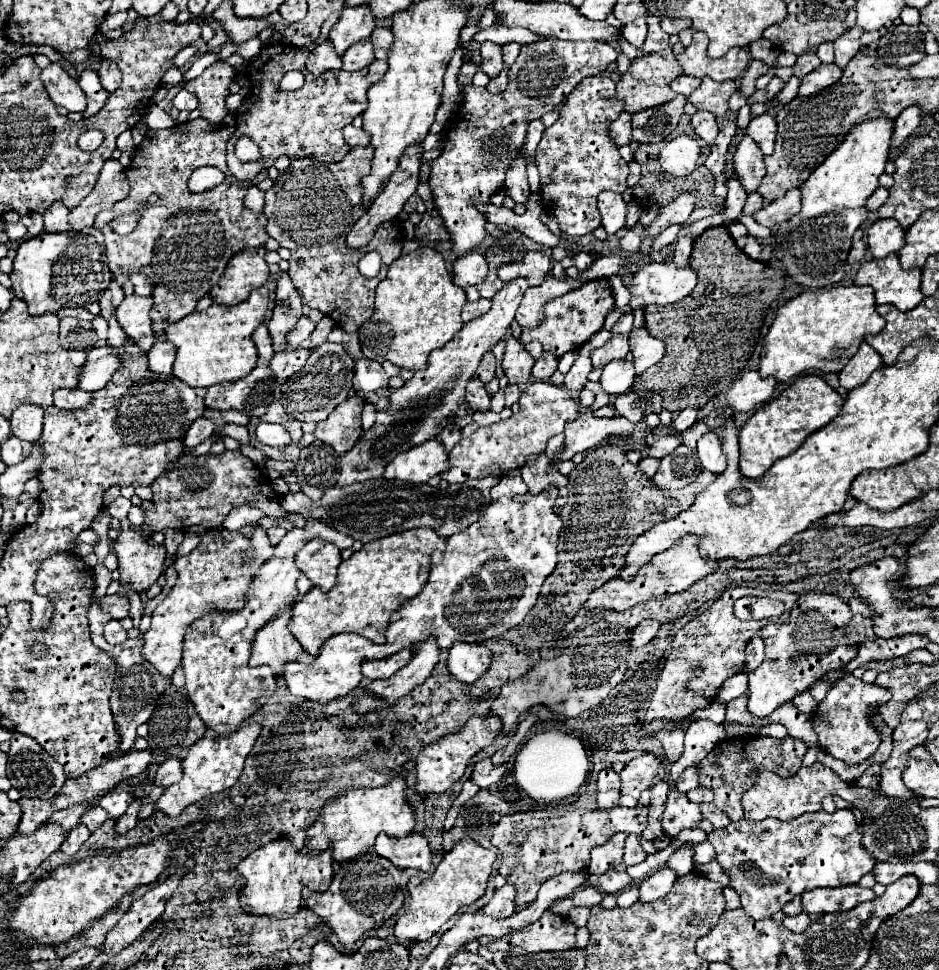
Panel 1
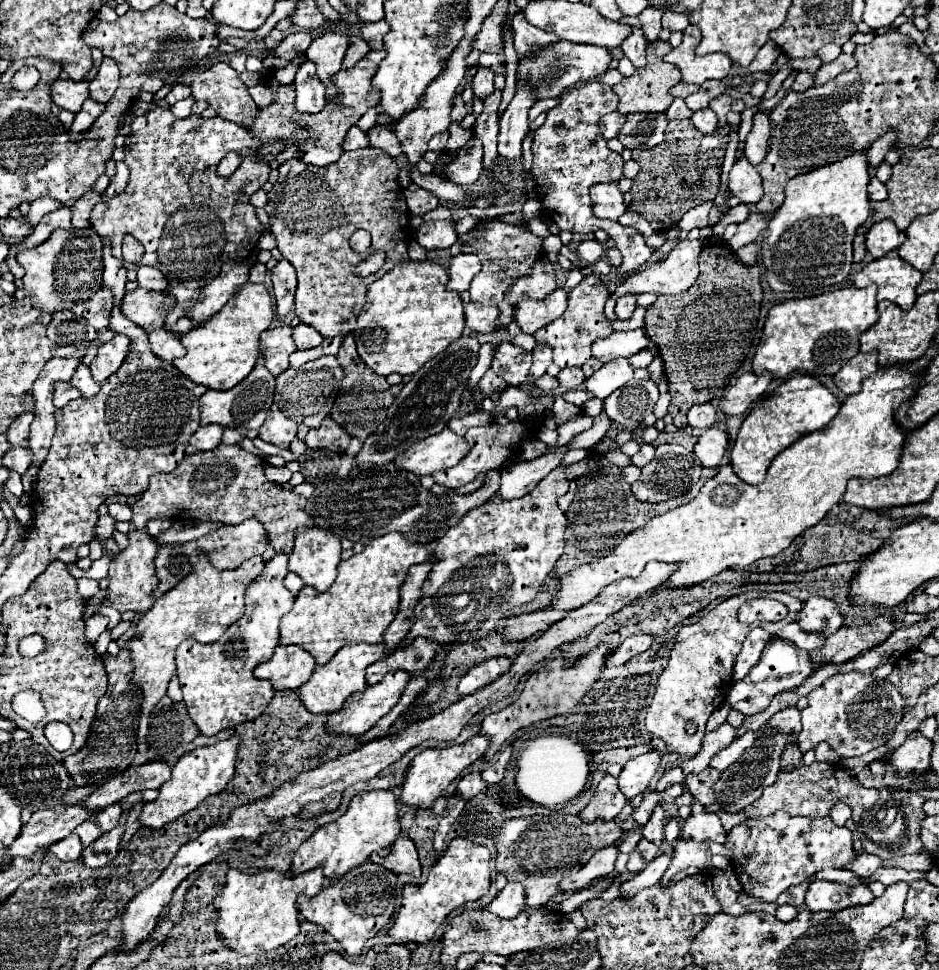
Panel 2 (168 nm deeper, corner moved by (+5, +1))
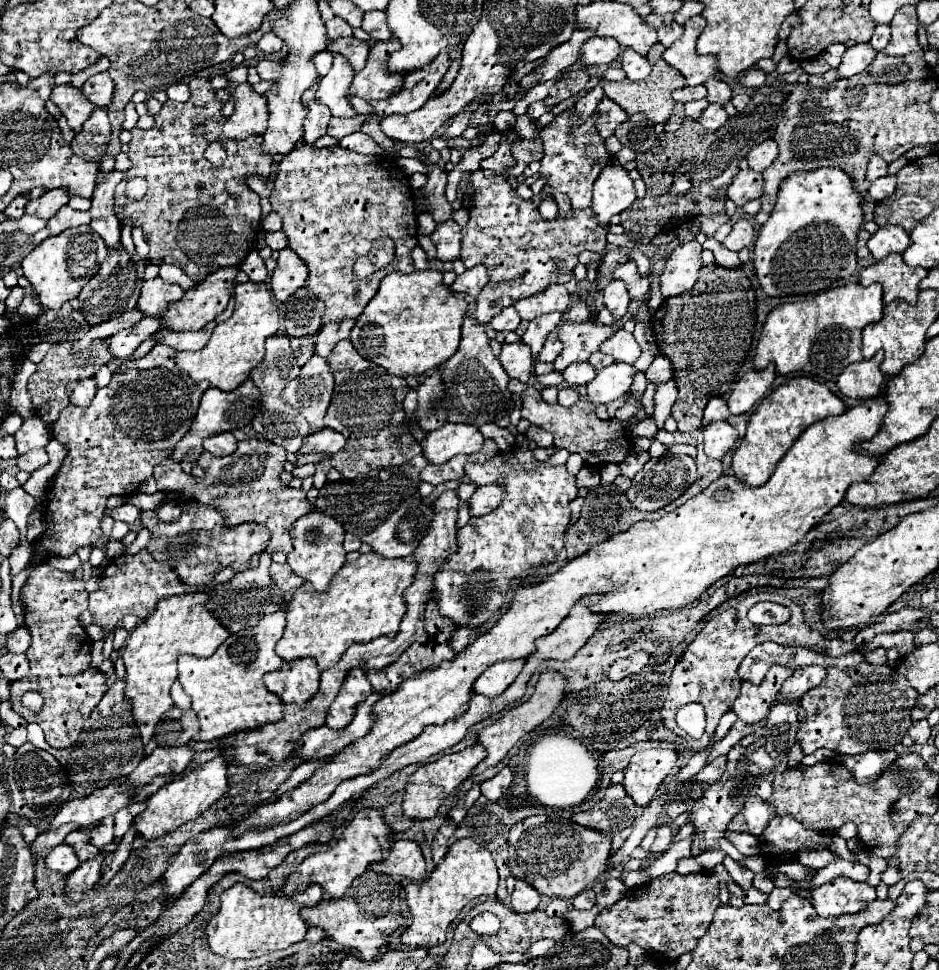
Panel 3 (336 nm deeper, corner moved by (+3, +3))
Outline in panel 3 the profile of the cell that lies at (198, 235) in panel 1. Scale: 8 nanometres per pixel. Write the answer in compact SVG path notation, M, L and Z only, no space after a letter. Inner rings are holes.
M191 79L189 81L190 98L187 103L165 101L161 111L155 115L155 125L147 131L133 127L131 141L129 141L129 161L131 167L127 171L127 179L143 177L147 181L147 193L139 201L131 201L123 189L115 193L115 215L119 217L121 225L139 227L147 245L151 247L149 261L159 263L173 263L179 265L193 281L199 285L203 277L209 277L219 267L235 265L239 267L249 251L255 249L257 237L261 231L261 207L259 195L247 189L247 173L271 173L271 157L263 157L259 153L261 137L247 137L245 141L225 141L223 147L227 151L227 159L221 165L213 165L205 159L205 147L215 141L223 129L225 117L221 115L221 103L215 99L215 91L209 87L209 79ZM203 123L207 129L205 137L195 137L193 127Z

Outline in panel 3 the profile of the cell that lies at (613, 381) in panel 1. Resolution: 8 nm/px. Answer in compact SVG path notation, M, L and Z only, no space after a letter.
M613 363L605 369L601 369L597 373L597 377L593 381L587 383L587 397L595 403L595 405L607 405L613 399L623 397L635 377L637 369L629 363Z

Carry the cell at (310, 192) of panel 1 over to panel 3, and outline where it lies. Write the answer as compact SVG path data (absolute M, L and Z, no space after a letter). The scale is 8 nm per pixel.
M299 145L291 153L287 153L287 157L281 159L279 175L275 179L275 189L271 191L269 201L273 205L273 211L277 211L283 219L283 233L289 239L289 247L299 255L299 259L303 259L303 263L309 269L305 289L311 289L311 293L315 293L315 297L319 297L319 301L325 303L323 325L331 321L357 319L363 313L365 305L377 293L379 281L383 279L387 269L381 269L379 273L373 273L367 279L357 279L353 275L353 263L357 261L357 257L369 253L371 243L377 237L389 235L395 241L393 271L415 271L409 253L417 245L419 235L417 203L413 203L413 189L409 187L405 169L387 155L361 155L339 145L325 149Z

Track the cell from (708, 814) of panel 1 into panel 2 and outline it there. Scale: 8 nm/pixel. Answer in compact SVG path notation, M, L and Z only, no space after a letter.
M715 809L715 813L719 815L719 819L721 819L725 831L731 831L735 825L747 821L747 817L745 817L743 813L725 813L725 811L721 811L721 809Z

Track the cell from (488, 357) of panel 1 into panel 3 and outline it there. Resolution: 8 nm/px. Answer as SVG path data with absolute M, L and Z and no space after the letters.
M509 381L509 389L511 393L519 393L521 401L523 401L523 411L527 409L527 415L523 415L523 419L531 421L533 425L549 431L555 437L555 447L565 447L571 453L579 453L583 455L583 461L587 465L603 465L603 463L621 463L631 445L627 439L627 429L621 421L617 419L609 419L609 421L601 421L595 415L595 405L589 399L579 399L573 407L561 407L561 405L547 405L539 391L529 385L529 383L521 383L521 381Z

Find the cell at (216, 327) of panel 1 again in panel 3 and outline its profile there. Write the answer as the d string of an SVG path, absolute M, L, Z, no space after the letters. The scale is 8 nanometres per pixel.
M255 281L239 283L235 285L233 315L213 329L211 339L201 351L177 353L177 365L179 369L187 371L189 377L197 383L209 381L213 387L221 391L233 391L243 381L247 381L251 369L263 361L265 339L267 335L275 335L279 325L281 325L281 319L271 299L271 293L267 289L267 283L255 283Z

